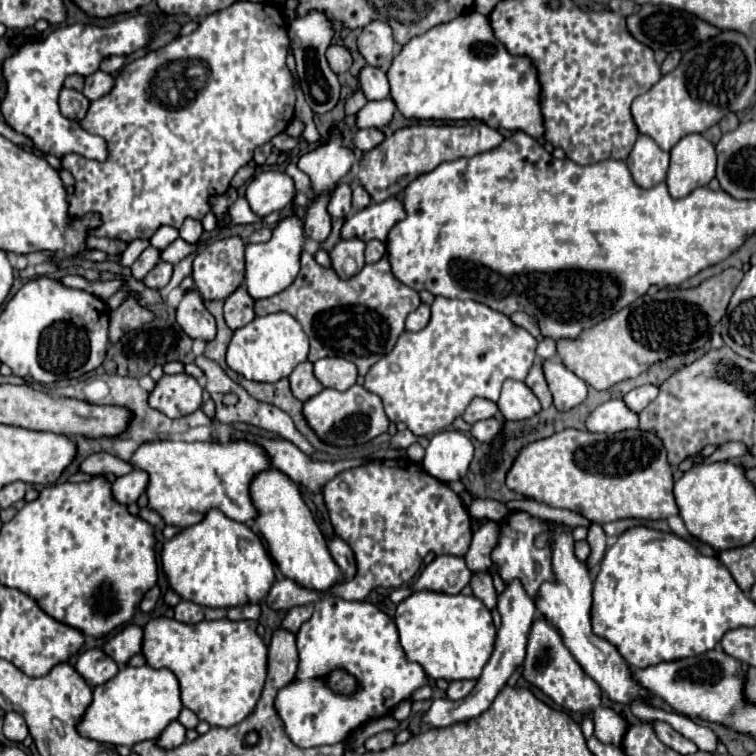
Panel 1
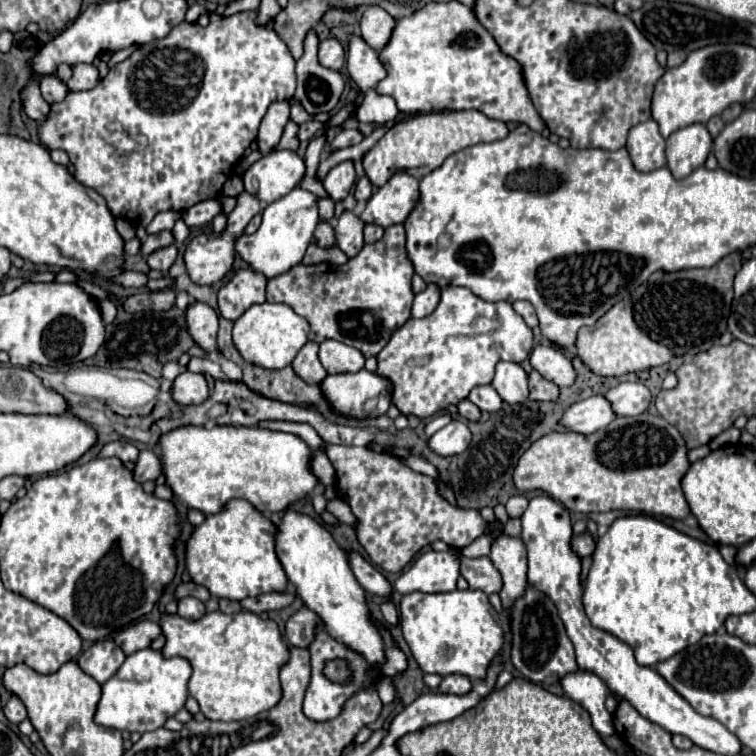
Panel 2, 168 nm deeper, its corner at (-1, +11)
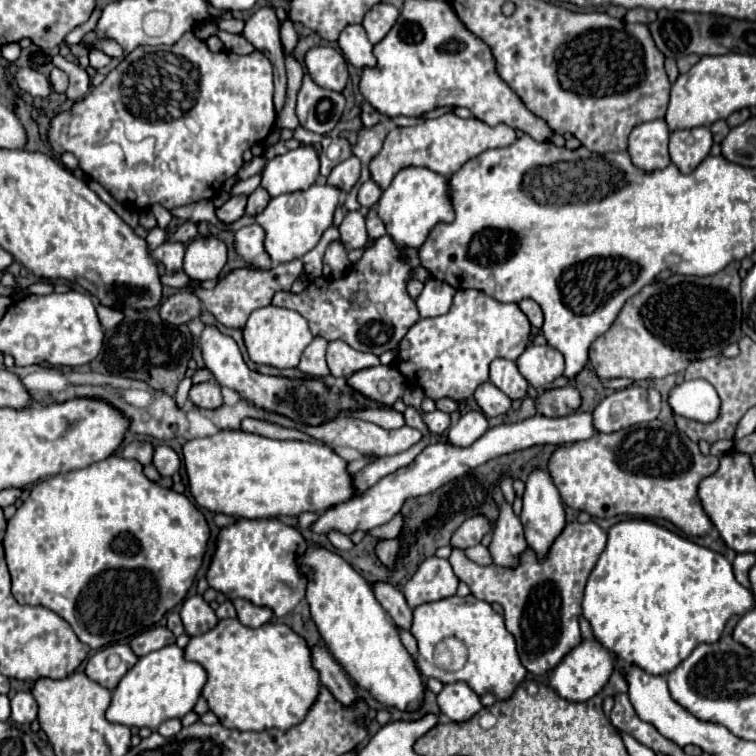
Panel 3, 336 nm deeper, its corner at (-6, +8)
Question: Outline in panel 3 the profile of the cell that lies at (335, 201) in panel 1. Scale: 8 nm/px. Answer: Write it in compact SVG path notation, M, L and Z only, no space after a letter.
M350 156L348 160L340 162L328 176L328 184L340 188L342 192L350 192L352 186L360 178L360 160L356 156Z

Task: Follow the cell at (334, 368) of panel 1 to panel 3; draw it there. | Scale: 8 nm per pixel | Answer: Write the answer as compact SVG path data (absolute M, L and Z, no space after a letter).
M334 340L334 342L328 344L326 360L328 360L328 366L330 366L330 374L336 376L336 378L338 376L350 376L358 370L372 368L372 366L380 364L378 356L368 354L368 352L358 352L342 340Z

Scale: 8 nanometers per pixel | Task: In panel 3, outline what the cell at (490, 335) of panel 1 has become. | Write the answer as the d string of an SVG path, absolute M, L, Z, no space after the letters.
M458 290L450 310L444 316L418 320L406 332L406 336L400 340L396 348L396 356L398 356L396 368L408 380L408 384L422 388L424 394L432 400L440 400L448 396L456 400L470 400L474 396L474 390L480 384L490 380L490 362L494 358L518 360L528 346L528 338L530 338L530 322L516 304L496 302L494 298L478 290Z

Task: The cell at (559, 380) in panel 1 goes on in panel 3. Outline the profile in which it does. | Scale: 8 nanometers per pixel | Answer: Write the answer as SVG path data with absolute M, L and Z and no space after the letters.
M530 344L516 364L534 388L544 388L564 374L564 356L552 346Z

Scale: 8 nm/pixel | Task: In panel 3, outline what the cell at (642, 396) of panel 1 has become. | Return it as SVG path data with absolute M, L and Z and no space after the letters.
M628 386L606 396L594 410L594 426L598 432L616 432L630 424L654 420L660 414L662 396L654 388Z

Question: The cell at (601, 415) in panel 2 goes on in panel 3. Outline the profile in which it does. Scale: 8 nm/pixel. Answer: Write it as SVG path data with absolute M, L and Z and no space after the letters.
M572 412L572 414L560 416L560 418L546 418L542 414L536 414L536 416L526 418L522 422L502 424L502 426L490 428L482 438L478 438L468 448L454 448L450 444L434 442L434 444L426 446L422 450L422 454L406 468L400 468L394 474L384 476L378 484L374 484L366 492L354 496L352 500L342 502L334 508L328 508L318 518L318 522L312 524L312 530L320 532L320 534L328 534L330 530L338 530L344 534L352 534L354 530L368 532L370 528L376 528L376 526L390 522L394 518L394 514L400 512L400 508L404 506L404 502L408 498L418 498L422 494L428 494L436 488L440 488L442 484L462 476L470 468L476 468L476 466L484 464L486 460L492 460L494 456L514 452L514 450L524 450L524 448L530 448L534 444L554 444L554 446L572 444L578 440L588 440L594 434L596 434L596 428L592 422L592 412Z

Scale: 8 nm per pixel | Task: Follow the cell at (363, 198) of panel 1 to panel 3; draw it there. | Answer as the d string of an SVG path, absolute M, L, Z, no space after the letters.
M368 180L368 182L364 182L364 184L360 186L358 202L360 202L362 206L366 206L366 208L372 208L372 206L378 202L380 194L382 194L380 186L378 186L374 180Z

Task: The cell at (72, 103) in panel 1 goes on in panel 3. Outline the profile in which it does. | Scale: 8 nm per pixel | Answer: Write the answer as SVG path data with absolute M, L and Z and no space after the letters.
M20 68L16 74L16 84L20 90L32 94L32 96L40 96L40 98L48 98L52 94L52 84L50 80L32 68Z

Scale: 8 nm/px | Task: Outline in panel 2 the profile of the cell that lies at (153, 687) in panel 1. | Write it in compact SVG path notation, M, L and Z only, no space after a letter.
M143 649L125 659L121 669L103 683L103 697L99 701L95 723L119 731L155 731L169 717L173 717L187 701L187 681L191 677L191 665L183 657L163 657L157 649Z

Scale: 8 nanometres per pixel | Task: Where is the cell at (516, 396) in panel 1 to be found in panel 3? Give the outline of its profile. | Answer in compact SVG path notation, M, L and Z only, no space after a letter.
M496 358L490 364L490 382L500 388L510 400L522 400L528 394L528 382L520 374L516 362L506 358Z

